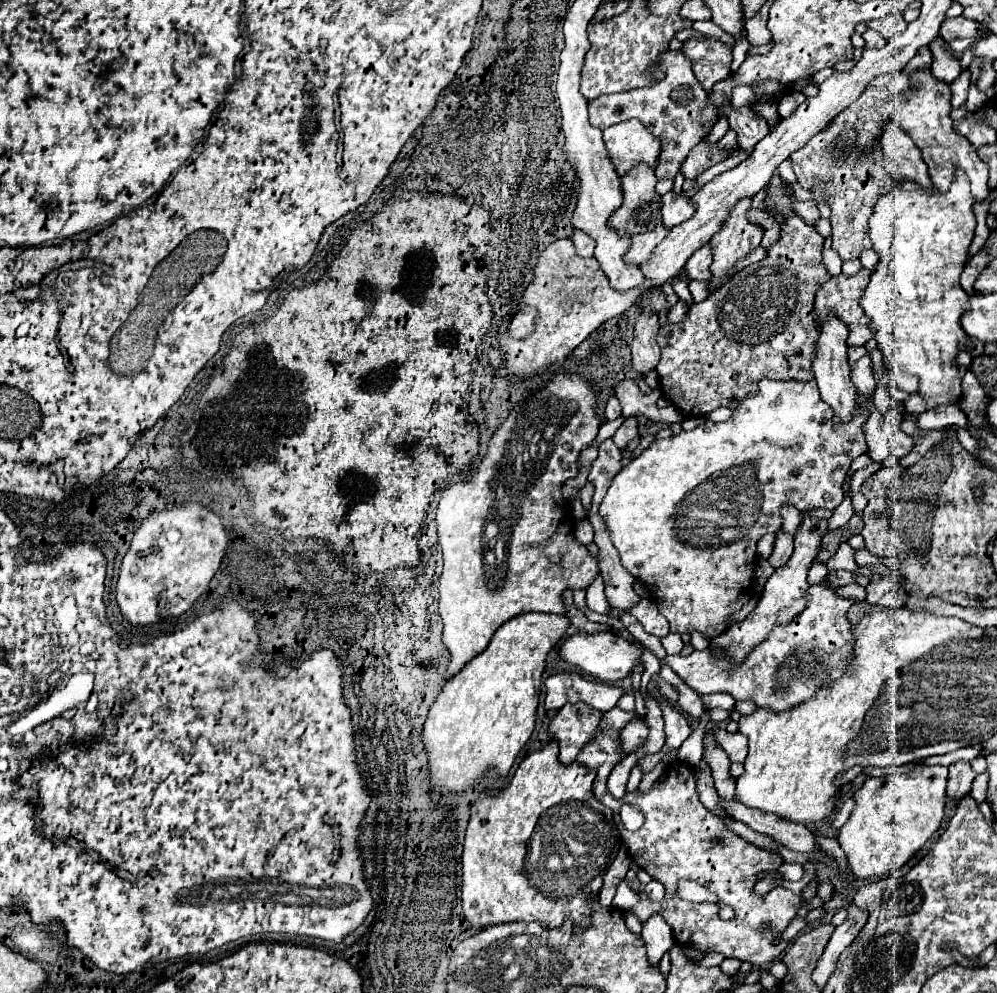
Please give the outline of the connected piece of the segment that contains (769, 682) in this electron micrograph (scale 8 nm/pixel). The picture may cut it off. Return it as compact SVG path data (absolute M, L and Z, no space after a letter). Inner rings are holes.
M810 586L806 594L806 610L794 618L794 622L788 622L786 626L776 626L768 636L766 642L760 642L750 650L750 654L736 664L732 658L720 654L718 650L694 650L686 658L676 654L676 656L666 656L666 664L696 692L700 694L710 694L710 692L728 692L736 700L752 700L756 706L770 706L776 712L788 710L792 706L798 706L800 702L806 702L816 694L818 688L822 688L828 682L838 680L846 668L844 662L852 650L852 624L846 620L848 608L854 604L852 598L842 598L838 596L832 588L826 586Z

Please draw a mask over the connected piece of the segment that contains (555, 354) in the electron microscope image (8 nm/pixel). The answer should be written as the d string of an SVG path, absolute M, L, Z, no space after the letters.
M570 238L552 242L540 256L534 272L534 282L522 296L522 306L536 308L538 316L534 332L522 338L522 354L504 354L506 370L520 378L536 372L550 372L560 368L564 358L574 350L574 334L582 336L584 342L600 324L626 312L638 300L638 290L618 292L610 286L606 274L594 262L594 258L582 258L576 254Z

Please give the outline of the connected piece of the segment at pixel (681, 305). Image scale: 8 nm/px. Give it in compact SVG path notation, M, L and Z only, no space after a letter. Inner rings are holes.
M679 300L670 310L669 314L667 314L669 324L674 324L678 322L682 322L682 320L686 319L688 315L689 306L687 306L683 301Z

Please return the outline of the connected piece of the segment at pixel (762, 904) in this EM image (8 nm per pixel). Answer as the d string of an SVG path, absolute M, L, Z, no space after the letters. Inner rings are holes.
M618 706L602 714L602 722L596 730L596 736L592 742L582 746L578 752L578 762L588 766L590 770L596 770L594 780L594 794L596 798L608 806L614 812L614 822L620 830L622 842L630 854L630 858L640 866L646 868L646 872L660 880L666 886L666 896L662 902L652 902L644 892L640 894L640 902L632 906L630 910L624 910L624 914L634 914L642 924L654 916L660 914L668 926L672 928L674 940L678 946L698 946L698 950L706 952L720 952L726 958L738 958L742 962L750 962L754 966L762 966L768 962L774 962L786 948L736 948L736 946L788 946L788 940L782 940L782 932L790 924L790 920L796 916L800 908L800 896L790 890L777 887L762 896L752 894L752 886L760 880L764 872L776 872L782 866L782 858L778 854L772 854L768 850L762 850L724 824L722 818L712 814L704 808L704 804L698 798L696 790L696 774L692 764L686 762L674 762L664 778L644 794L640 790L626 792L622 798L612 798L612 794L606 788L606 780L612 772L612 768L624 758L620 748L620 732L622 728L634 720L640 718L636 712L624 712ZM622 804L636 804L644 810L646 822L640 830L630 832L620 822L620 806ZM714 838L722 838L722 842L714 844ZM680 878L696 880L698 884L706 886L710 892L714 892L720 898L720 904L692 904L676 894L676 882ZM722 904L728 904L736 910L736 918L730 922L724 922L718 918L718 910ZM762 926L770 926L770 930L762 930Z

